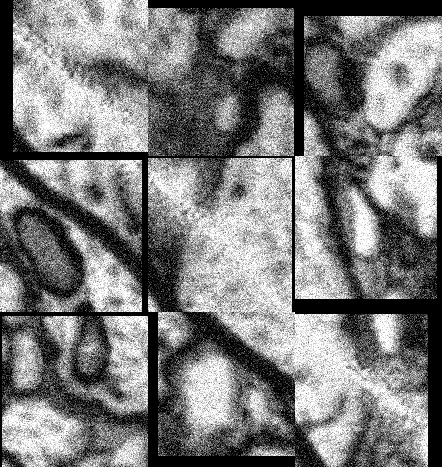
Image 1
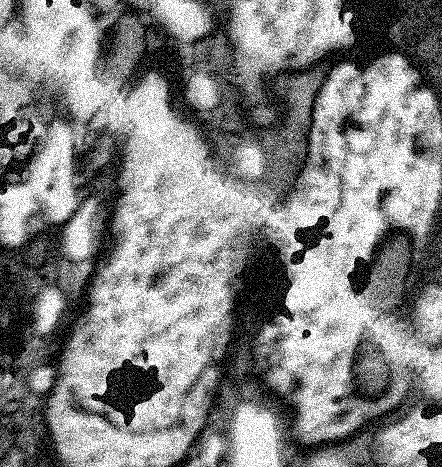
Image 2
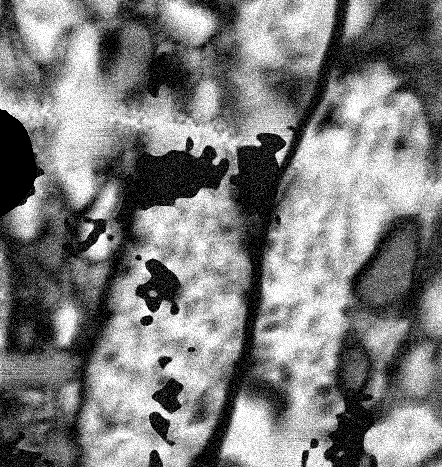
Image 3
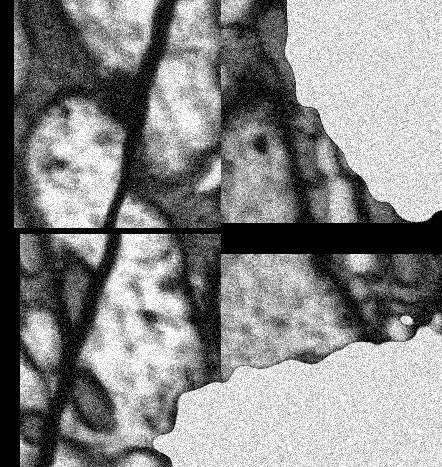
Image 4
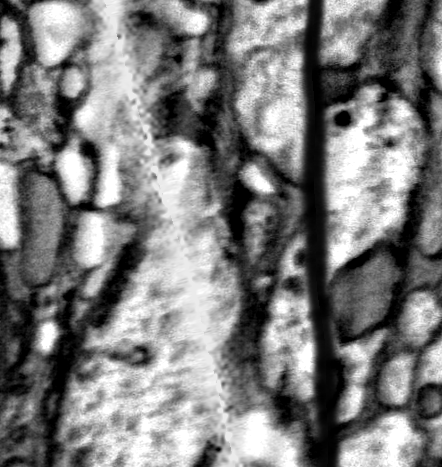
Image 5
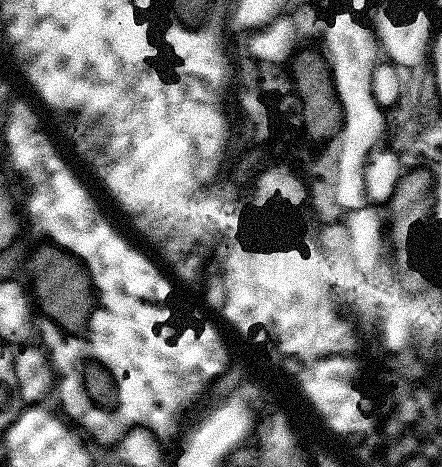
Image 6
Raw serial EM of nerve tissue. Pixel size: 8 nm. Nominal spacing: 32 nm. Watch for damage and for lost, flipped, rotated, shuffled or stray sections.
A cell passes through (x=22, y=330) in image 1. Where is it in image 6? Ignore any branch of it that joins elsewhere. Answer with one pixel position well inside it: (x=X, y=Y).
(x=35, y=380)

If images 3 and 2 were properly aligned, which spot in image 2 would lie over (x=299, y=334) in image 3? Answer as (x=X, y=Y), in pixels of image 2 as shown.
(x=311, y=345)

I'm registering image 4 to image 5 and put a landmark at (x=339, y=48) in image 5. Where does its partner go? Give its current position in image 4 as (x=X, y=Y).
(x=115, y=63)

